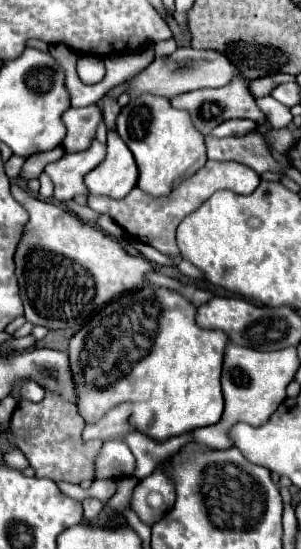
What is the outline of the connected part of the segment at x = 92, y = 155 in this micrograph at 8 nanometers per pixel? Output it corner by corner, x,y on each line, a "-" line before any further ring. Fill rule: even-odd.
93,141
89,149
67,153
59,161
45,167
45,173
55,185
57,201
71,201
75,195
87,195
83,177
105,159
105,145

